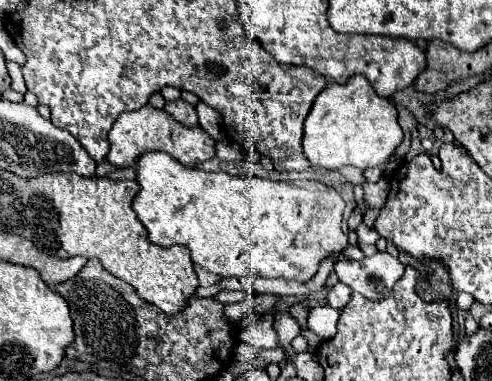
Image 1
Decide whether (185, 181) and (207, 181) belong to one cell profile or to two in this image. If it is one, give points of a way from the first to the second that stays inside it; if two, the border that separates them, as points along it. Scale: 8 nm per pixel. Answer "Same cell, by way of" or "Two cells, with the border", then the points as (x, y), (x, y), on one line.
Same cell, by way of (207, 180)

